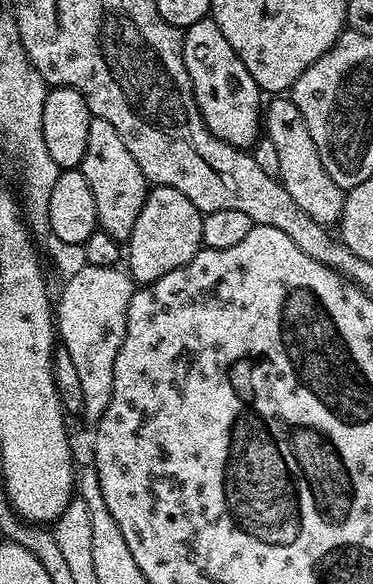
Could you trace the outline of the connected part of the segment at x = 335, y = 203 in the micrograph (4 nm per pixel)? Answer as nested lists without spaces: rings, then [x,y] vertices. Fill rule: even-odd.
[[[276,95],[269,101],[272,102],[269,105],[267,102],[266,108],[263,110],[262,123],[266,128],[266,136],[278,150],[280,184],[286,187],[286,191],[290,191],[290,199],[294,199],[294,203],[298,203],[298,207],[302,207],[302,211],[306,211],[306,215],[310,215],[310,219],[314,219],[319,225],[325,227],[335,226],[342,215],[345,190],[340,189],[338,183],[334,183],[334,179],[330,179],[330,175],[326,175],[326,167],[322,167],[322,155],[318,155],[318,147],[314,147],[314,139],[310,136],[310,127],[306,127],[306,119],[302,119],[302,111],[298,111],[291,96]]]

